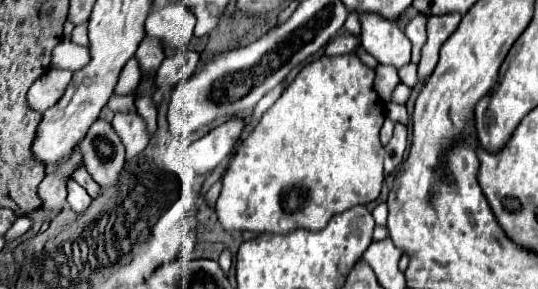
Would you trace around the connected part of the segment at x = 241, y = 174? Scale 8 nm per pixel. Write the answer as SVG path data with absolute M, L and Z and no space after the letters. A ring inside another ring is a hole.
M355 53L333 55L333 57L321 55L319 59L313 59L297 73L297 77L291 81L291 85L287 85L285 91L281 93L281 97L273 103L273 107L269 107L263 113L263 117L257 123L257 127L253 129L253 133L243 141L243 145L239 147L235 159L231 161L231 165L223 177L223 189L221 189L219 199L215 201L215 213L217 213L217 219L223 225L223 229L227 229L227 231L259 231L259 233L289 233L297 227L307 227L311 231L317 231L317 229L323 229L333 215L347 211L349 207L353 207L357 203L369 203L369 201L377 199L383 179L385 179L385 171L383 171L385 149L383 149L383 143L379 141L379 129L383 125L387 111L385 111L383 99L373 89L373 75L375 75L373 69L363 65Z

